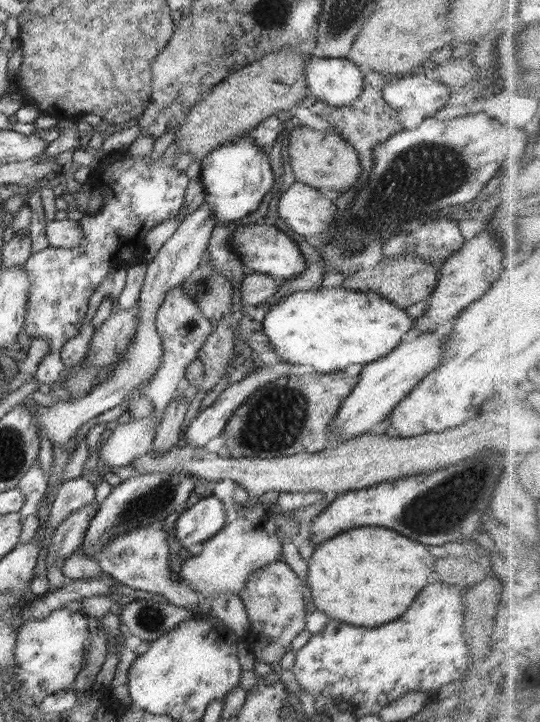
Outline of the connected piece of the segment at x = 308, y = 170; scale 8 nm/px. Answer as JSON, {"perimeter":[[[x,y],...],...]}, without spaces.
{"perimeter":[[[296,126],[288,140],[290,172],[292,172],[292,178],[296,178],[296,181],[302,181],[319,191],[336,194],[336,192],[352,190],[352,186],[356,186],[356,182],[362,179],[361,174],[363,172],[357,150],[337,132],[314,130],[308,128],[308,126]]]}

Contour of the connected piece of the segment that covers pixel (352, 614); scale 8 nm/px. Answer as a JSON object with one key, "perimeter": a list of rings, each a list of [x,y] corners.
{"perimeter":[[[366,526],[360,529],[349,529],[346,533],[338,534],[317,545],[314,553],[307,561],[307,586],[311,590],[311,597],[317,610],[328,614],[330,618],[336,618],[346,624],[354,626],[366,626],[366,628],[378,628],[386,622],[394,622],[400,618],[418,592],[433,579],[433,568],[437,558],[430,554],[428,546],[414,542],[394,530],[378,526]]]}

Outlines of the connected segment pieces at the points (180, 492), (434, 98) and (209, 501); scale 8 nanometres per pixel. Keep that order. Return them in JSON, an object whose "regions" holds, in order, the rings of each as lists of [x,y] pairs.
{"regions":[[[[164,471],[138,474],[122,481],[116,488],[112,488],[111,494],[100,505],[78,553],[96,559],[97,551],[118,534],[163,522],[172,512],[182,510],[194,491],[196,479],[192,473]]],[[[424,72],[390,78],[382,96],[396,110],[396,119],[402,124],[402,129],[412,130],[446,106],[451,91],[452,88],[434,82]]],[[[215,496],[196,502],[176,520],[175,536],[185,548],[213,538],[225,526],[224,501]]]]}

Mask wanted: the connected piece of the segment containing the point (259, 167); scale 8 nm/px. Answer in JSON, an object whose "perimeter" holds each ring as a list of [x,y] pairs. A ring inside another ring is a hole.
{"perimeter":[[[250,136],[236,138],[236,142],[224,142],[224,146],[208,154],[202,160],[199,176],[206,192],[205,202],[210,204],[216,224],[234,223],[234,220],[254,212],[274,186],[269,157],[261,152]]]}

